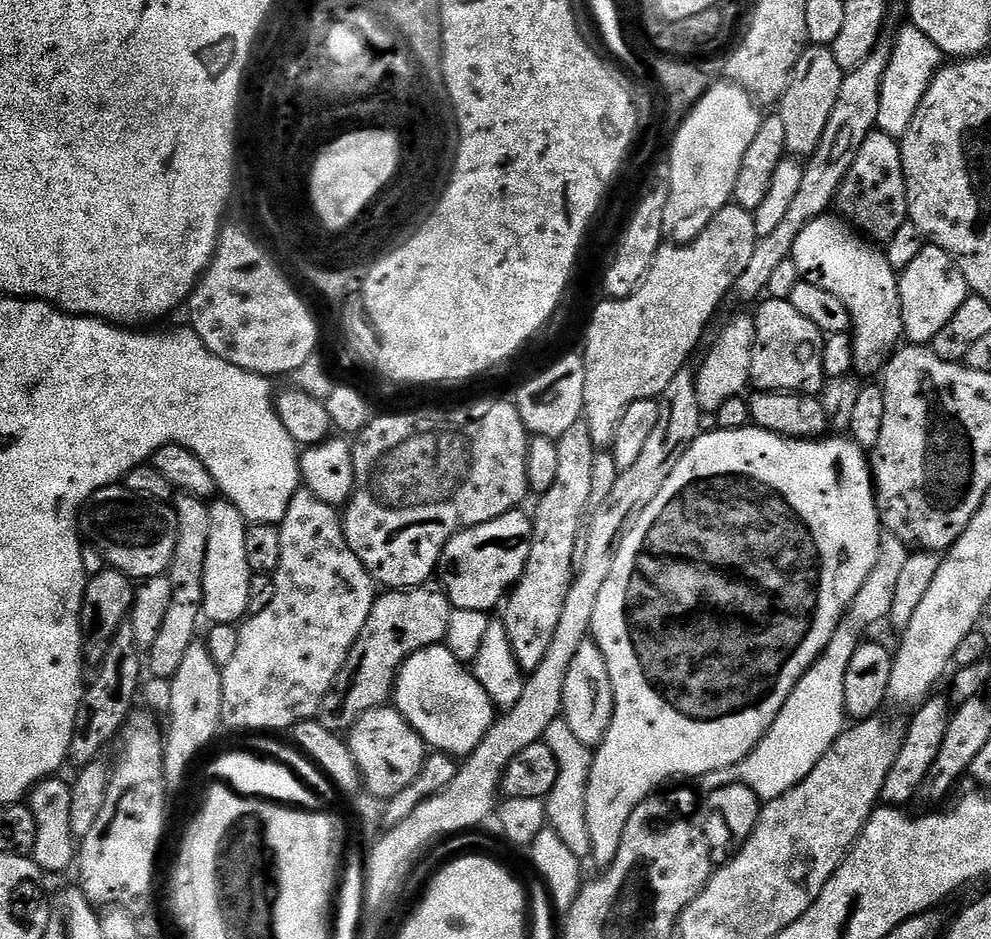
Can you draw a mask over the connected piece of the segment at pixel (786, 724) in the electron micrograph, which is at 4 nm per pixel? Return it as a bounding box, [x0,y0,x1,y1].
[729,531,939,802]

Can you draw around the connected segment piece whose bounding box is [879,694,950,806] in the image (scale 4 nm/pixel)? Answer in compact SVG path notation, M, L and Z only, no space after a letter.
M937 694L927 697L915 709L912 721L902 732L900 749L894 758L894 766L890 766L890 774L886 774L886 782L882 782L879 803L884 806L908 806L912 799L917 799L922 778L926 778L926 770L930 770L930 762L938 755L942 746L942 738L946 738L946 726L950 715L950 704Z

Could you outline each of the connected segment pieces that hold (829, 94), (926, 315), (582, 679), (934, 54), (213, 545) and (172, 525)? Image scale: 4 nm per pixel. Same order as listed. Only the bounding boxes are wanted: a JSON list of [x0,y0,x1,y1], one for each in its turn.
[[778,44,845,158],[898,243,970,346],[562,639,614,746],[876,26,941,138],[202,498,253,625],[78,486,178,582]]

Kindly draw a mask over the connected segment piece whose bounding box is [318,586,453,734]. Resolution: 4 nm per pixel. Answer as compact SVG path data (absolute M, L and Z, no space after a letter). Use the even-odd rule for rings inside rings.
M436 586L398 588L377 595L362 634L358 634L338 678L324 695L318 713L320 724L326 730L344 734L366 710L385 707L393 699L400 667L415 652L445 643L452 610L448 595Z

